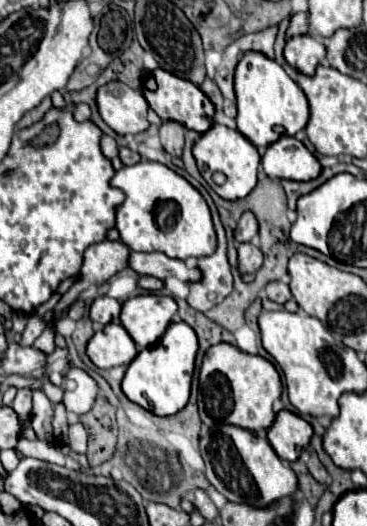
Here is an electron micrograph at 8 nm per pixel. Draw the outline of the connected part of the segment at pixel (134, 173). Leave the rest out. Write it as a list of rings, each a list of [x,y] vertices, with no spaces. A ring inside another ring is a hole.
[[[142,160],[134,166],[124,166],[112,178],[112,186],[120,188],[126,194],[126,200],[116,212],[116,228],[120,232],[120,240],[134,252],[162,252],[170,258],[186,260],[190,256],[210,256],[216,250],[216,230],[212,224],[212,216],[204,196],[180,174],[170,170],[164,164]]]

